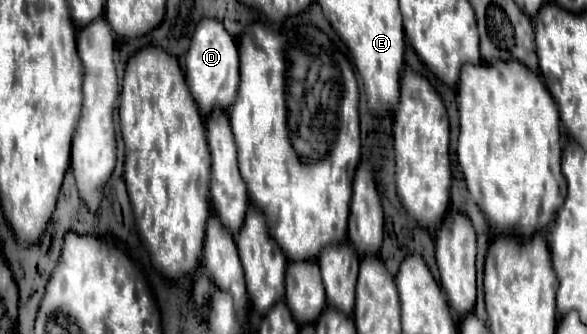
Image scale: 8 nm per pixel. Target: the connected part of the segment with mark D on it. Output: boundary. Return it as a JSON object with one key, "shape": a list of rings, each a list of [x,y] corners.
{"shape":[[[203,18],[197,24],[185,58],[185,74],[189,90],[203,114],[209,114],[213,108],[229,108],[233,104],[239,84],[237,42],[217,18]]]}

